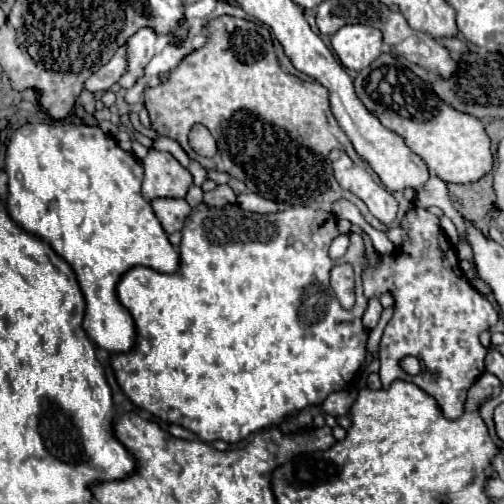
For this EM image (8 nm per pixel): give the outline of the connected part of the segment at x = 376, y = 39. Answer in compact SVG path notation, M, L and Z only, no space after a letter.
M346 24L332 36L330 44L342 66L350 70L364 70L382 54L380 30L374 30L372 26Z

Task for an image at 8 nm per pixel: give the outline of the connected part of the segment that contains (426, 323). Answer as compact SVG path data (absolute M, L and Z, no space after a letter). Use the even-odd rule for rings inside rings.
M426 208L410 210L410 214L406 214L406 222L402 222L402 228L406 228L410 234L408 234L408 240L404 242L404 246L400 248L400 254L384 256L384 262L378 270L366 268L364 276L362 276L366 298L380 296L388 290L394 292L394 314L384 328L384 334L380 340L380 352L378 352L382 388L390 388L390 384L394 380L414 382L416 386L420 386L424 392L428 392L430 396L434 396L438 400L440 410L444 412L444 416L448 420L454 420L464 410L464 400L466 400L468 388L476 382L476 378L484 370L486 348L478 342L478 334L486 328L490 328L490 324L498 322L498 312L492 308L492 304L482 294L478 294L470 286L468 278L462 274L462 270L458 266L458 256L442 232L440 220L432 212L428 212ZM406 354L412 354L420 360L422 372L418 376L410 376L400 370L398 360L404 358ZM432 372L438 372L436 380L430 376Z

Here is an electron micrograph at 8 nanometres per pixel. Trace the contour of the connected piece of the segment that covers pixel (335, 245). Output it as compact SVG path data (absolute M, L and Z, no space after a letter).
M338 236L334 242L332 242L332 246L329 247L329 256L330 258L340 258L342 257L348 247L350 245L350 242L348 242L348 238L344 238L344 236Z

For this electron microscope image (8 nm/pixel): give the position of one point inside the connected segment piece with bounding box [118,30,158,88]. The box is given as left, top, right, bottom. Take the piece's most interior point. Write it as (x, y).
(140, 48)

